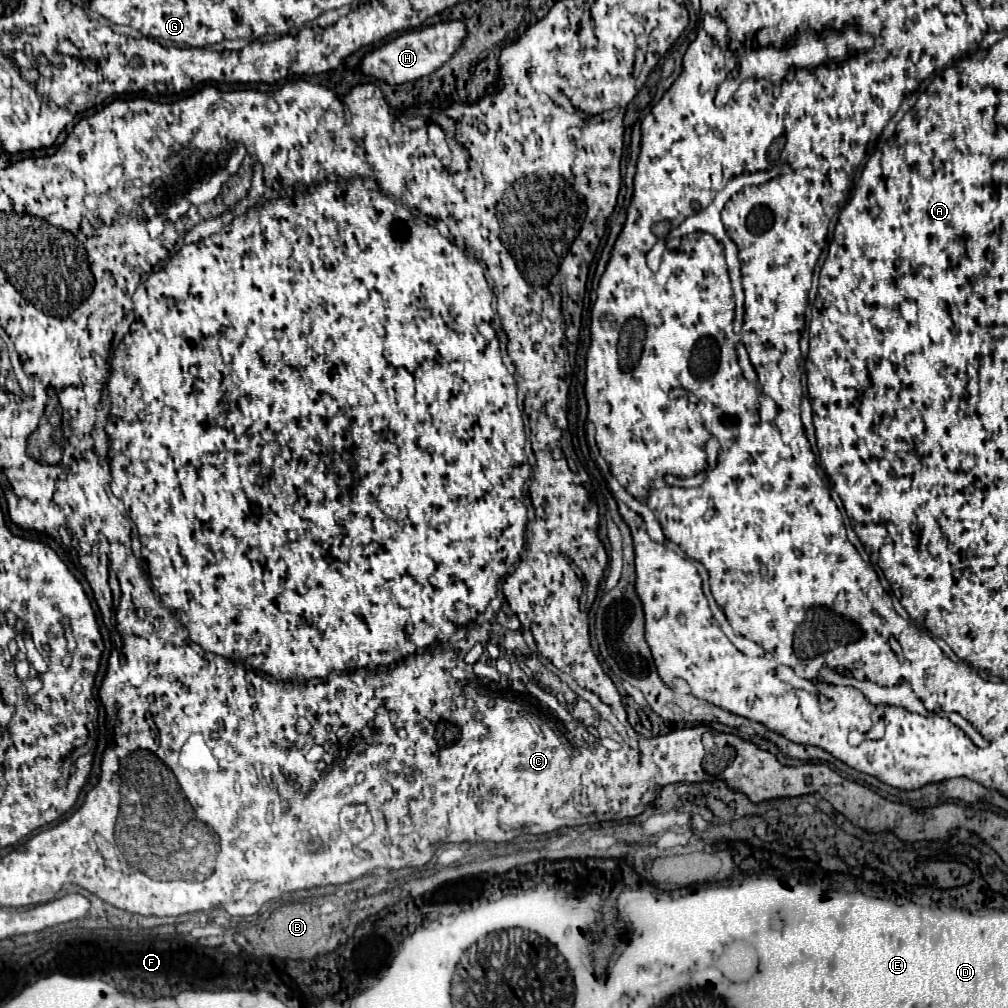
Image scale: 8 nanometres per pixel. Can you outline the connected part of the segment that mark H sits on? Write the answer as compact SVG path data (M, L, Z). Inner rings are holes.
M444 22L422 28L418 32L404 32L394 40L390 40L388 44L368 52L358 64L358 70L364 76L372 76L386 84L404 84L410 80L418 80L440 68L458 50L464 36L466 36L464 22Z

